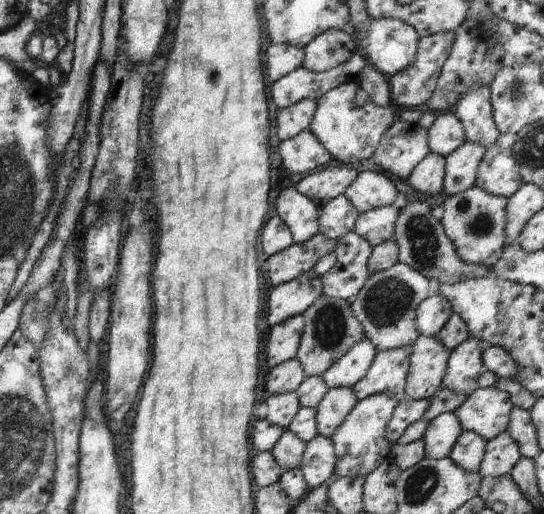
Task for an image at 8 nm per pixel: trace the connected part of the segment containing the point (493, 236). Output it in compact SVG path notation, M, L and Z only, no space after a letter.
M476 185L444 200L441 223L462 262L485 267L494 266L498 262L505 247L507 204L508 198L488 194L488 191Z

